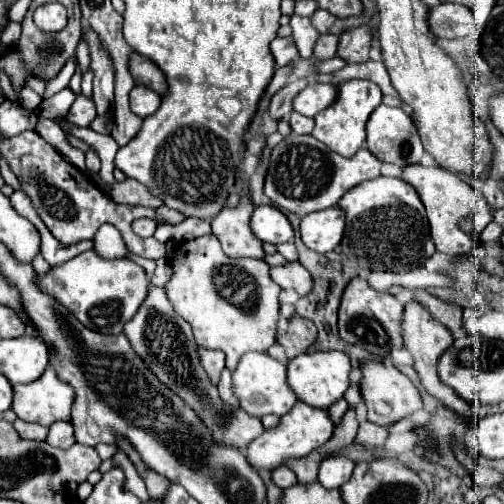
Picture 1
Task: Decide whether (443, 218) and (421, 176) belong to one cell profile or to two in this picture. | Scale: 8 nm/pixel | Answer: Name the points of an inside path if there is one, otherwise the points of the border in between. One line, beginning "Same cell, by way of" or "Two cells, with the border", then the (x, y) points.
Same cell, by way of (449, 188)

